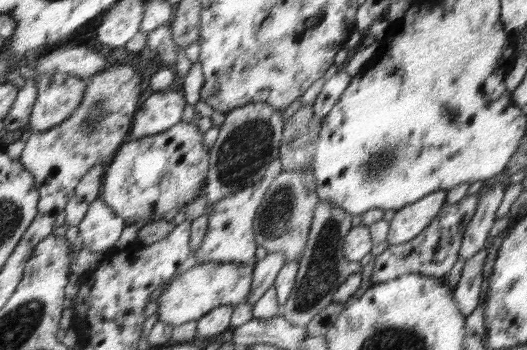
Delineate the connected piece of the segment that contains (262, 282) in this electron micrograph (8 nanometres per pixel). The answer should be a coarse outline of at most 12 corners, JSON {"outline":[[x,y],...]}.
{"outline":[[268,253],[255,262],[252,295],[253,308],[272,287],[285,264],[285,253]]}

